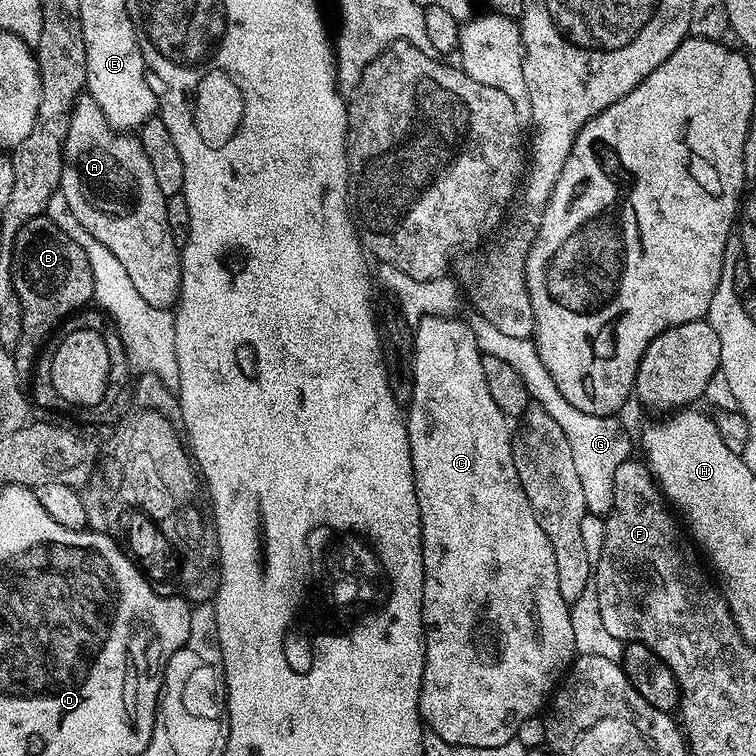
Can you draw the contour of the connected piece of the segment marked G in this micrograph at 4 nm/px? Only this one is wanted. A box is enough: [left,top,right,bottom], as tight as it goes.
[471,315,630,517]

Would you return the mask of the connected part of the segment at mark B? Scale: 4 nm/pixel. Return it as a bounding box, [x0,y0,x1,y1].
[12,216,94,386]

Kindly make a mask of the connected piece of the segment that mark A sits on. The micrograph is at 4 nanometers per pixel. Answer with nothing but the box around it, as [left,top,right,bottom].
[58,94,181,309]

